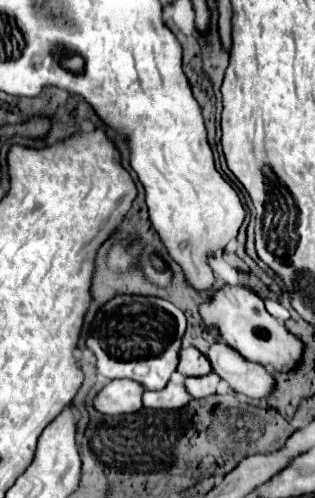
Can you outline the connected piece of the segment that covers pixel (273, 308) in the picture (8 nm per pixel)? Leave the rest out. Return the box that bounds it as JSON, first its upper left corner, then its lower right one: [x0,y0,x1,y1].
[264,299,290,321]

